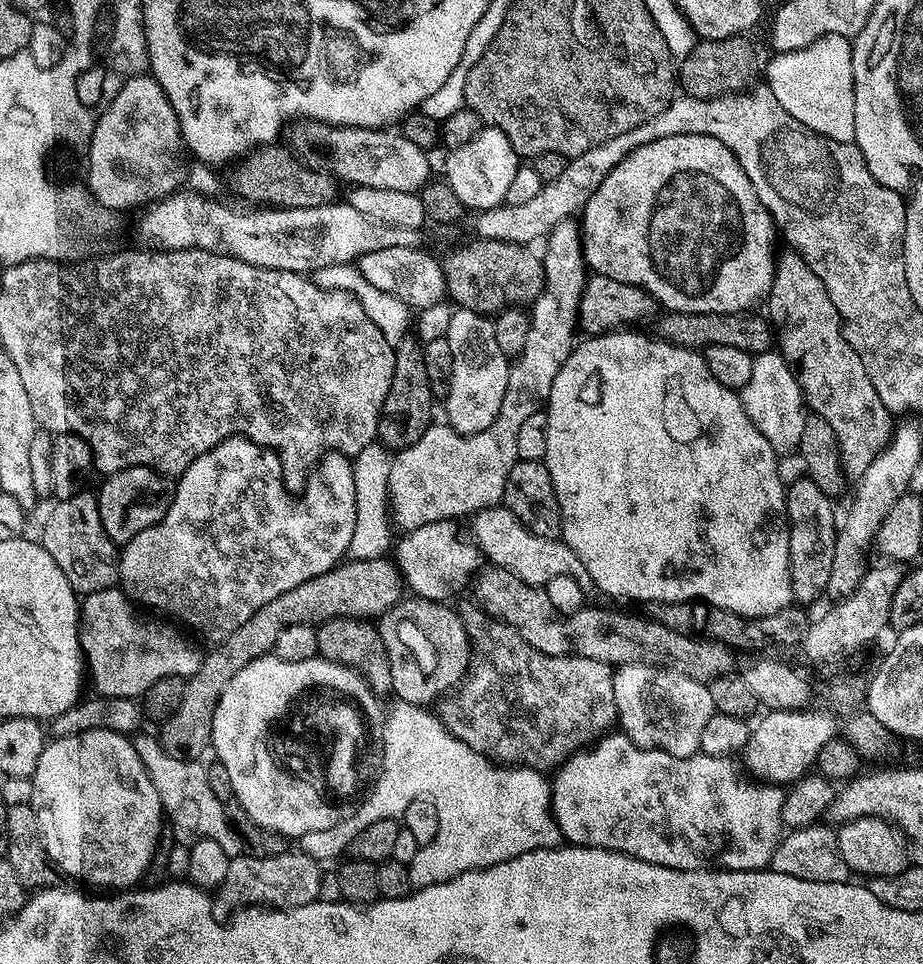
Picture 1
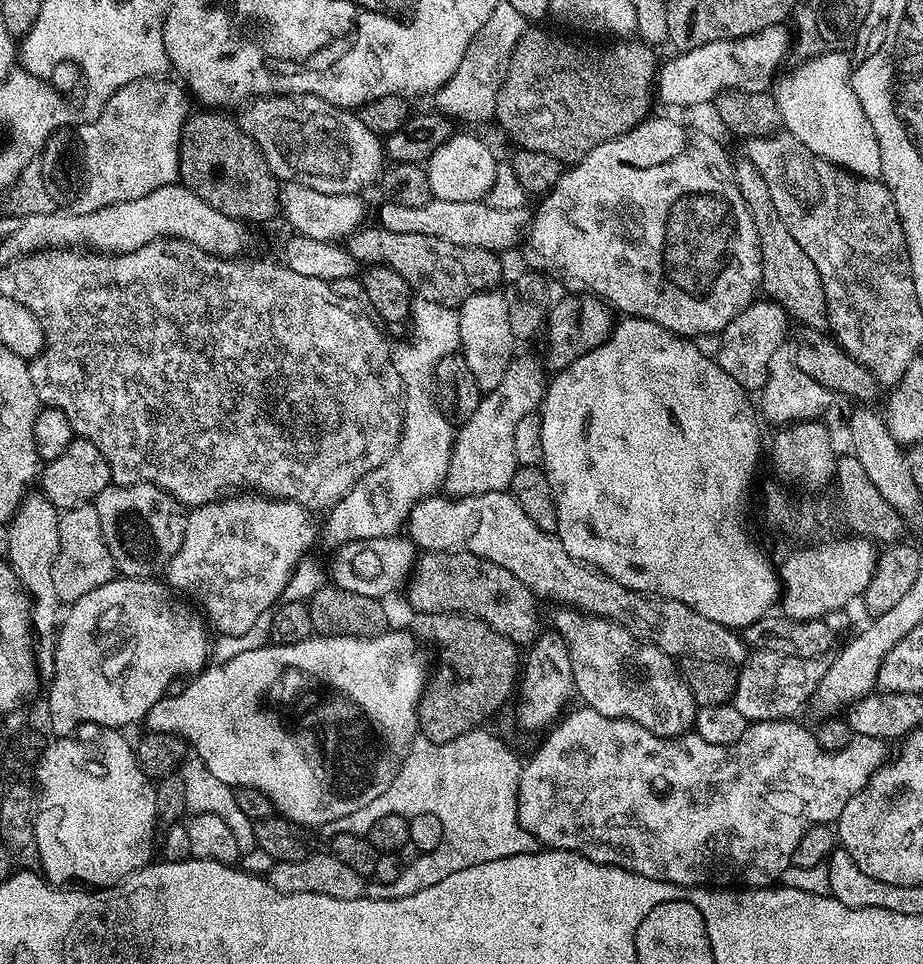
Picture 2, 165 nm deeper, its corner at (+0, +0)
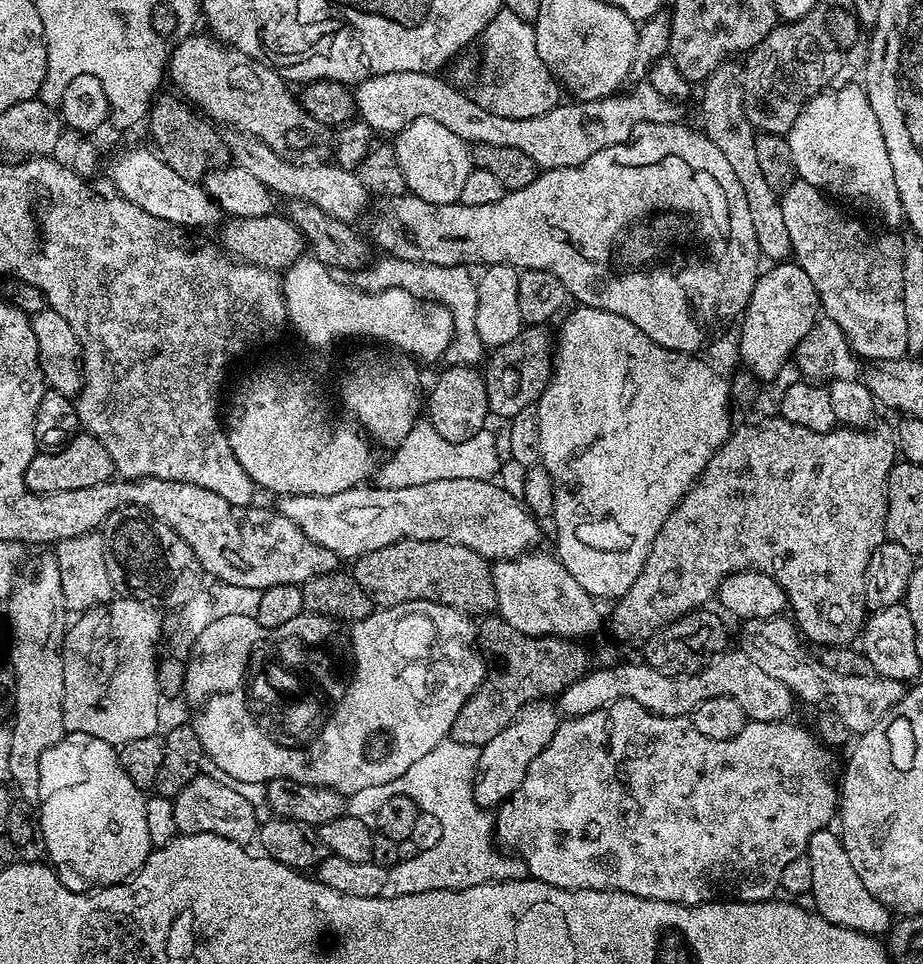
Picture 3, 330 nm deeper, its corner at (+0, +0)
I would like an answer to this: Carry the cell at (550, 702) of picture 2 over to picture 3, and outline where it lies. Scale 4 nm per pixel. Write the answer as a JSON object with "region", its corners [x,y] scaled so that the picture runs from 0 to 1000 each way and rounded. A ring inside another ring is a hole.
{"region":[[[577,726],[575,730],[563,735],[557,749],[553,749],[553,753],[544,757],[544,761],[538,761],[536,766],[531,766],[531,770],[522,773],[516,806],[511,812],[514,828],[520,833],[520,837],[536,839],[545,834],[548,828],[553,828],[553,824],[557,824],[561,815],[566,815],[566,807],[570,807],[574,790],[579,790],[579,786],[583,786],[583,782],[592,778],[596,766],[600,766],[602,754],[608,749],[603,735],[599,731],[598,735],[596,731],[594,726]]]}

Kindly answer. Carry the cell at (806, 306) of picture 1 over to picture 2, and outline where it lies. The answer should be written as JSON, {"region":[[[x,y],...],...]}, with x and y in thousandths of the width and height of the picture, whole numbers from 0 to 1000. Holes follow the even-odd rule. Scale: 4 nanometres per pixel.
{"region":[[[808,164],[792,175],[792,186],[800,193],[800,203],[813,218],[813,226],[817,226],[817,239],[821,239],[821,251],[823,252],[823,271],[826,272],[826,288],[823,297],[827,306],[841,315],[846,315],[859,333],[866,334],[872,340],[897,340],[897,318],[895,307],[891,301],[891,288],[886,288],[886,280],[882,272],[878,272],[873,259],[865,255],[865,251],[856,244],[852,230],[843,223],[843,217],[839,215],[839,205],[834,202],[834,196],[830,194],[829,187],[821,172]]]}

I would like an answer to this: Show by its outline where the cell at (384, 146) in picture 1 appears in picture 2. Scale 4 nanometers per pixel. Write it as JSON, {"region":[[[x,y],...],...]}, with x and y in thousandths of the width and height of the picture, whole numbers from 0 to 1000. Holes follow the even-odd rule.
{"region":[[[314,98],[313,100],[283,100],[274,103],[272,106],[263,109],[264,117],[258,120],[258,128],[263,137],[268,137],[269,142],[276,147],[280,156],[284,156],[284,160],[288,164],[288,168],[293,172],[296,182],[301,188],[314,191],[326,191],[327,193],[336,193],[336,197],[349,197],[349,201],[382,201],[393,200],[393,195],[399,195],[408,190],[412,186],[413,178],[418,173],[418,163],[416,161],[416,150],[413,142],[406,141],[401,135],[397,135],[397,131],[392,131],[389,119],[385,115],[376,112],[367,112],[358,106],[353,106],[349,102],[345,102],[340,98]]]}

